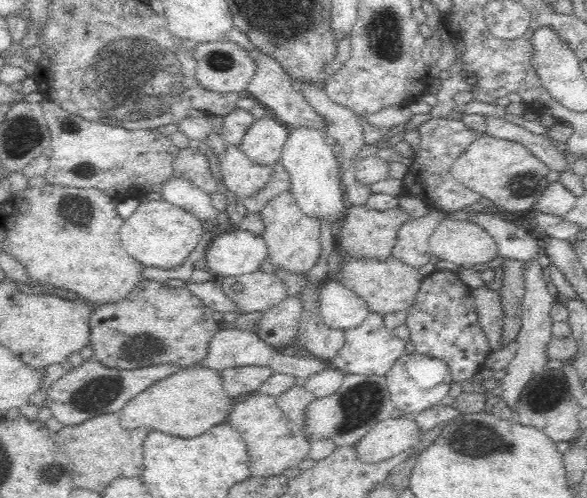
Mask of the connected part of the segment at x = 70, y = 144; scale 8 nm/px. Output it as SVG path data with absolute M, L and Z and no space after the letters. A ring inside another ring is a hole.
M48 100L40 104L51 134L49 167L44 176L46 182L63 187L98 189L118 202L161 192L161 186L172 176L179 148L172 145L170 136L164 137L158 130L130 130L90 122L80 115L71 115Z

